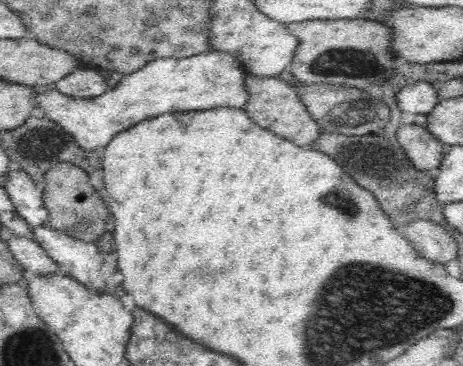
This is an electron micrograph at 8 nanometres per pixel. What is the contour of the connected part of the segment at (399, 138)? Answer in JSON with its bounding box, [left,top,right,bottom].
[396,123,446,171]

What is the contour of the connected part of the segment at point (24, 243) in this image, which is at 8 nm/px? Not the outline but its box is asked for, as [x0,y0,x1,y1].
[6,235,58,276]

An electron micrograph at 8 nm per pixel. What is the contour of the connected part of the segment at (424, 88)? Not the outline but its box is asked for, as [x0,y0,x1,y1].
[396,81,436,115]

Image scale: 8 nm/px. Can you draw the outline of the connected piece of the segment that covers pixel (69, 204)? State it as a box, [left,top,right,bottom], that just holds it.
[42,162,108,243]

